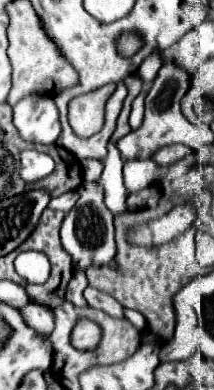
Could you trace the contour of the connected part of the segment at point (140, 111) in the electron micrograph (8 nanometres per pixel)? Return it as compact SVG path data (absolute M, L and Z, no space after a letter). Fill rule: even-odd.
M146 90L132 104L132 114L130 114L130 128L132 130L136 130L136 126L140 126L140 122L144 120L144 96L146 96Z

